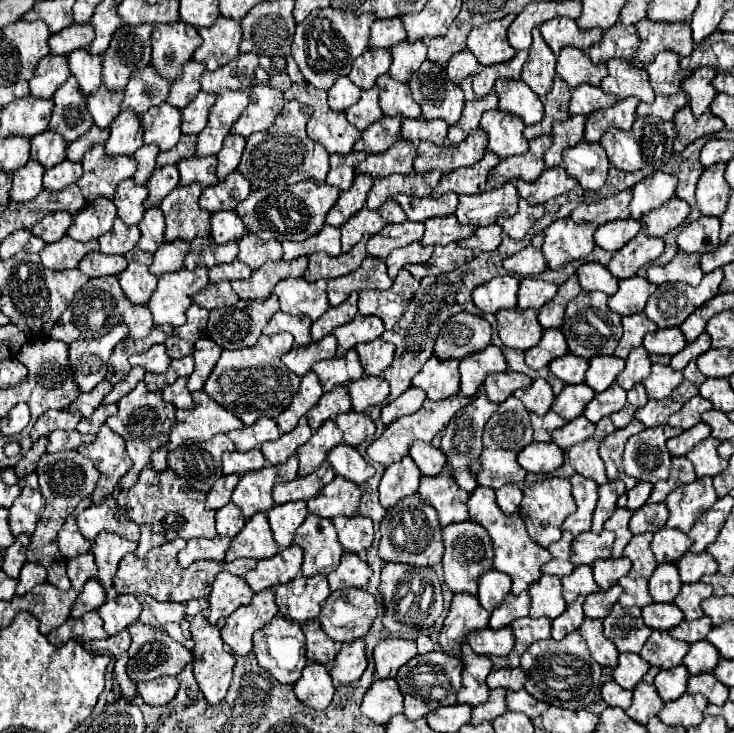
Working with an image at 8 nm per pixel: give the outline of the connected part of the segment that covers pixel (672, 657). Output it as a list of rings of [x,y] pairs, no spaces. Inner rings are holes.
[[[655,630],[649,640],[643,644],[643,650],[639,652],[651,666],[659,668],[673,668],[679,666],[683,656],[687,654],[689,644],[679,642],[669,636],[667,630]]]

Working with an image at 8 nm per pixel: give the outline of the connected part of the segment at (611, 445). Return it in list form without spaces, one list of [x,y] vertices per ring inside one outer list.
[[[631,420],[625,428],[619,428],[615,430],[613,434],[609,434],[601,446],[599,446],[599,454],[605,462],[605,468],[607,468],[607,478],[609,480],[623,480],[627,488],[635,486],[637,480],[627,476],[625,470],[623,470],[623,460],[621,460],[621,454],[623,454],[623,448],[625,448],[625,442],[629,440],[629,436],[633,434],[639,434],[645,426],[639,422],[639,420]]]

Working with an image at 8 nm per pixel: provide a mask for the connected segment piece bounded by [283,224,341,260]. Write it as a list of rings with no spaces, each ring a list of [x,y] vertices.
[[[325,224],[323,230],[303,242],[283,242],[285,260],[293,260],[299,256],[309,256],[313,252],[327,252],[329,256],[341,254],[341,232],[335,226]]]

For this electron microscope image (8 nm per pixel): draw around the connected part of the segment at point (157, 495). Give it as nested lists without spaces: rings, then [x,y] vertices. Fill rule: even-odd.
[[[147,464],[139,472],[137,482],[129,490],[123,490],[117,496],[117,502],[119,502],[119,508],[125,510],[127,516],[133,522],[137,522],[139,526],[149,524],[157,534],[163,534],[167,540],[175,540],[175,538],[191,540],[191,538],[215,538],[217,536],[217,532],[215,532],[215,512],[211,512],[211,510],[205,508],[205,498],[207,498],[205,492],[193,490],[193,486],[185,478],[179,478],[175,474],[175,470],[171,470],[169,466],[165,470],[155,470],[151,464]]]

